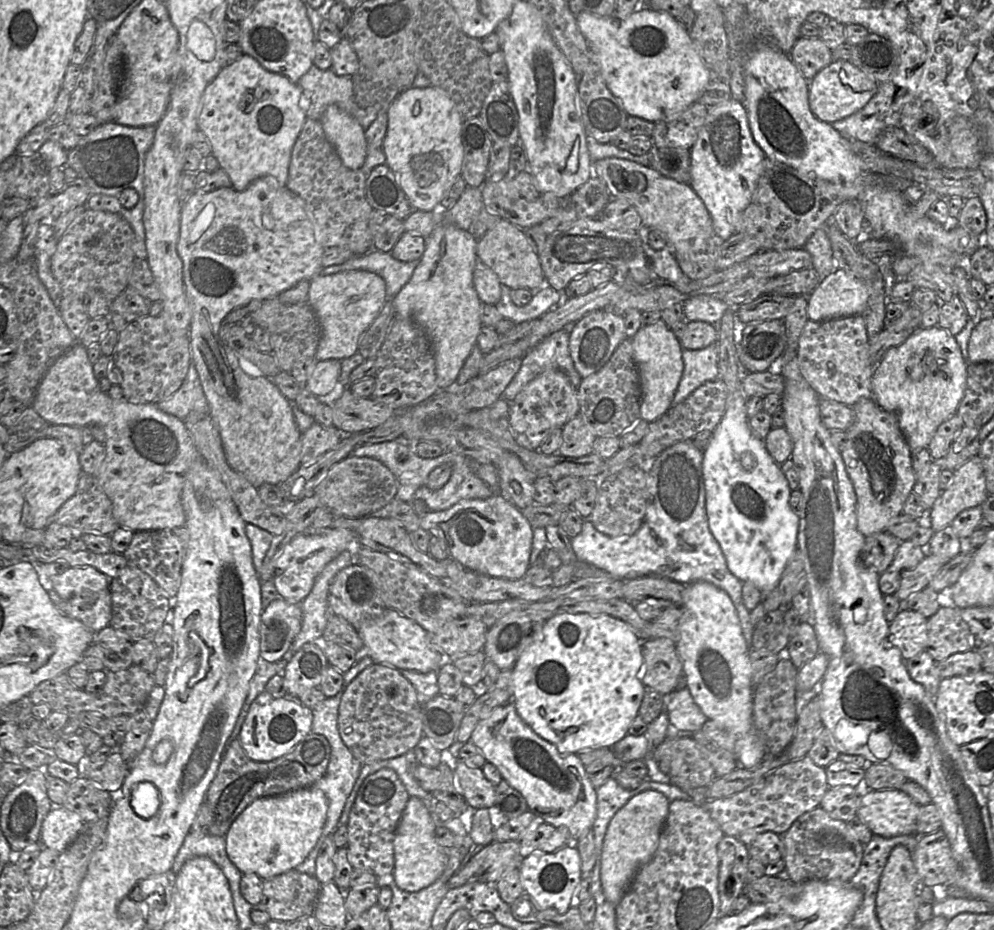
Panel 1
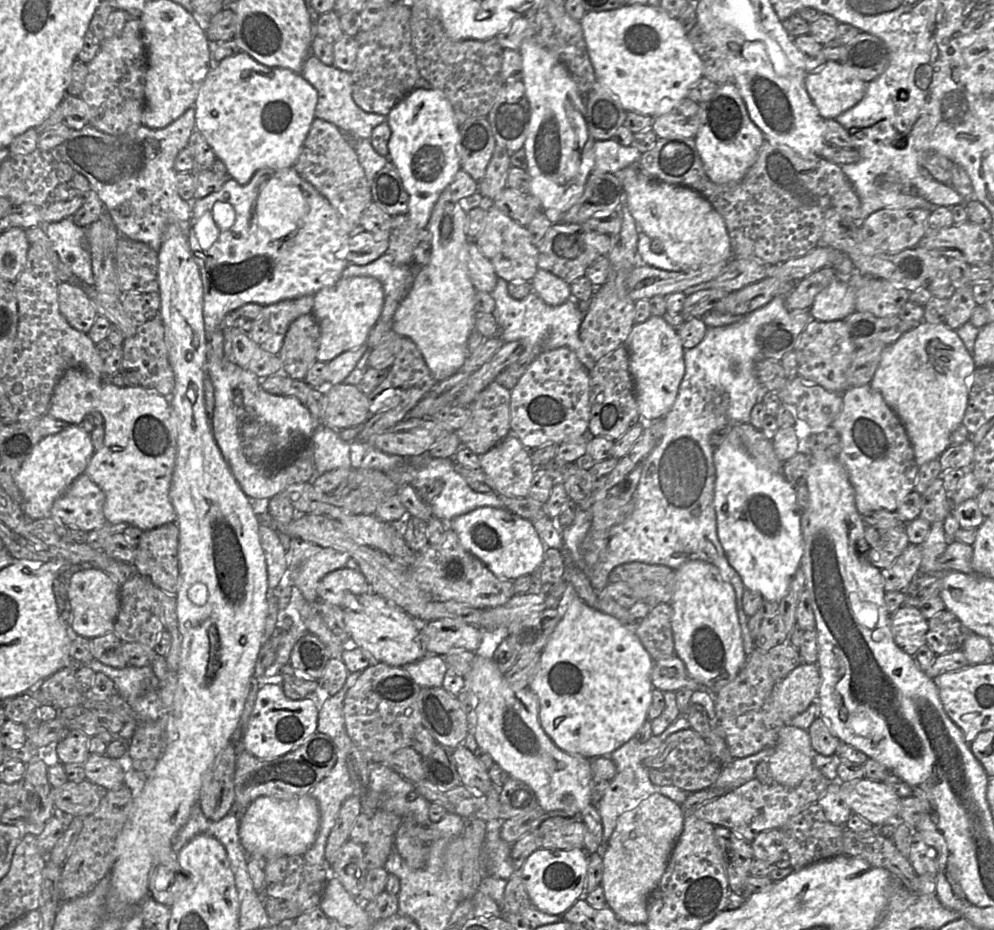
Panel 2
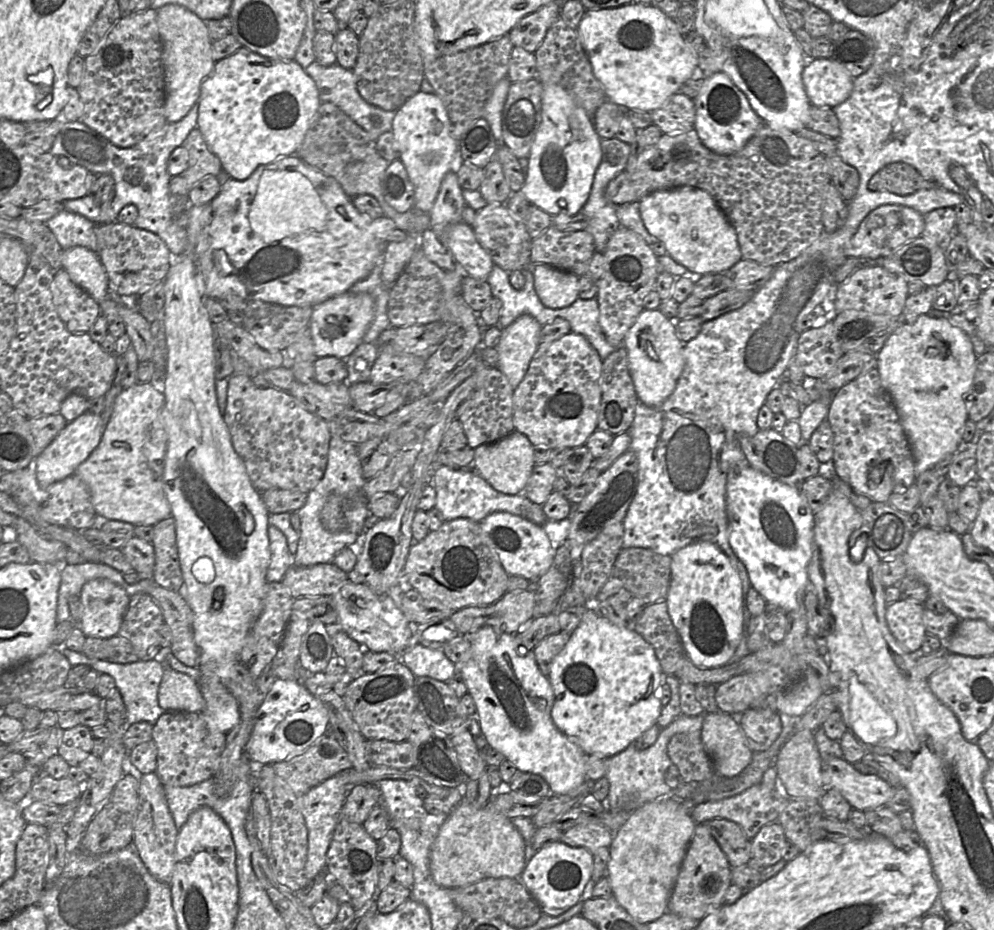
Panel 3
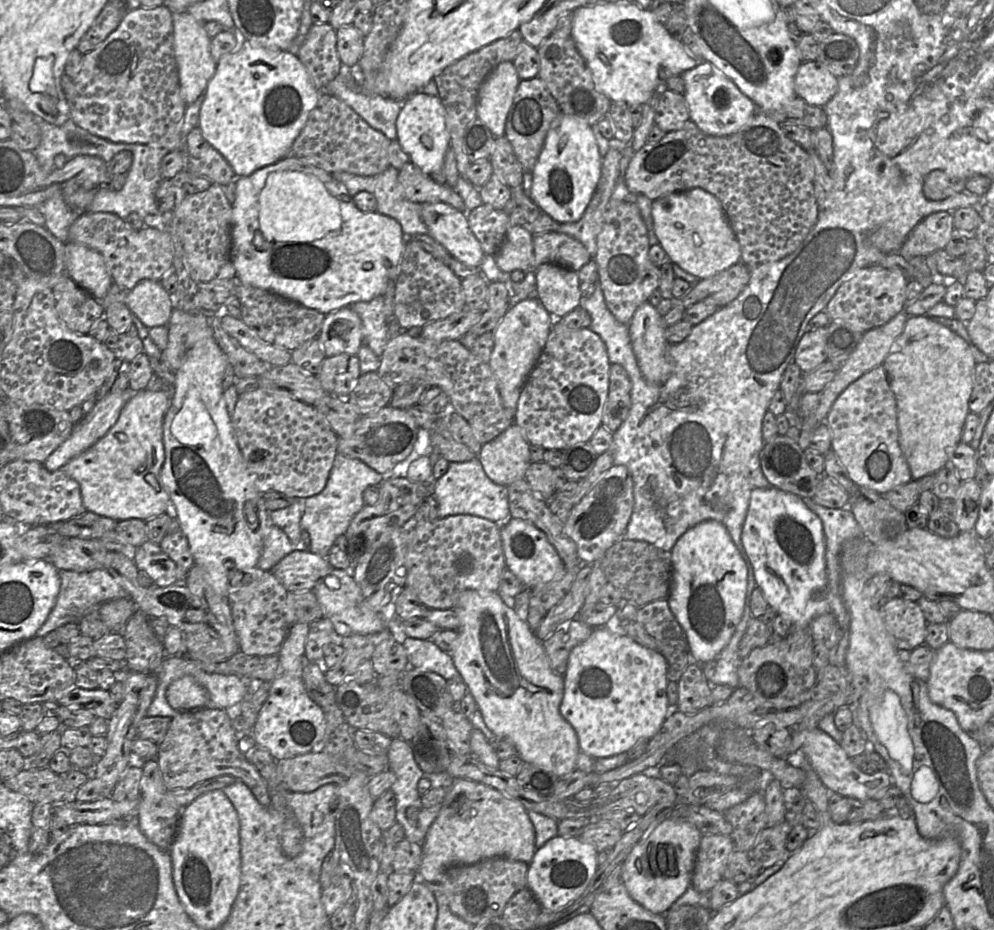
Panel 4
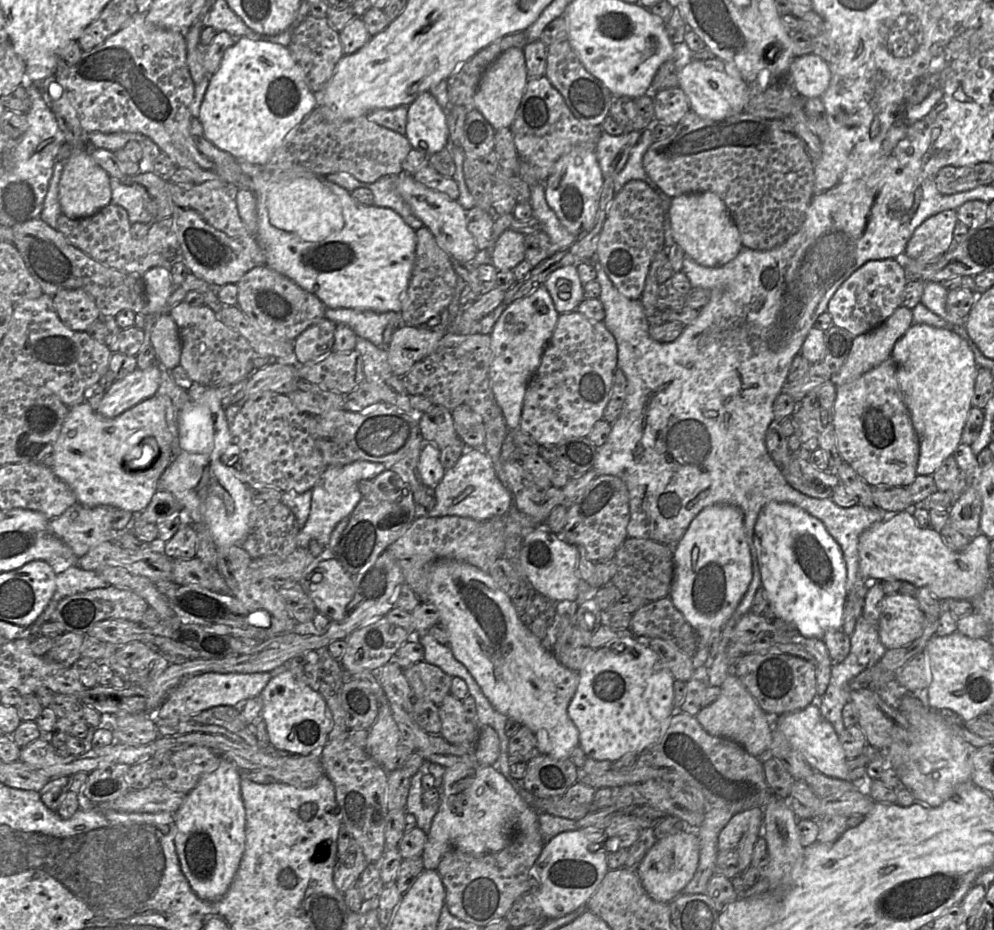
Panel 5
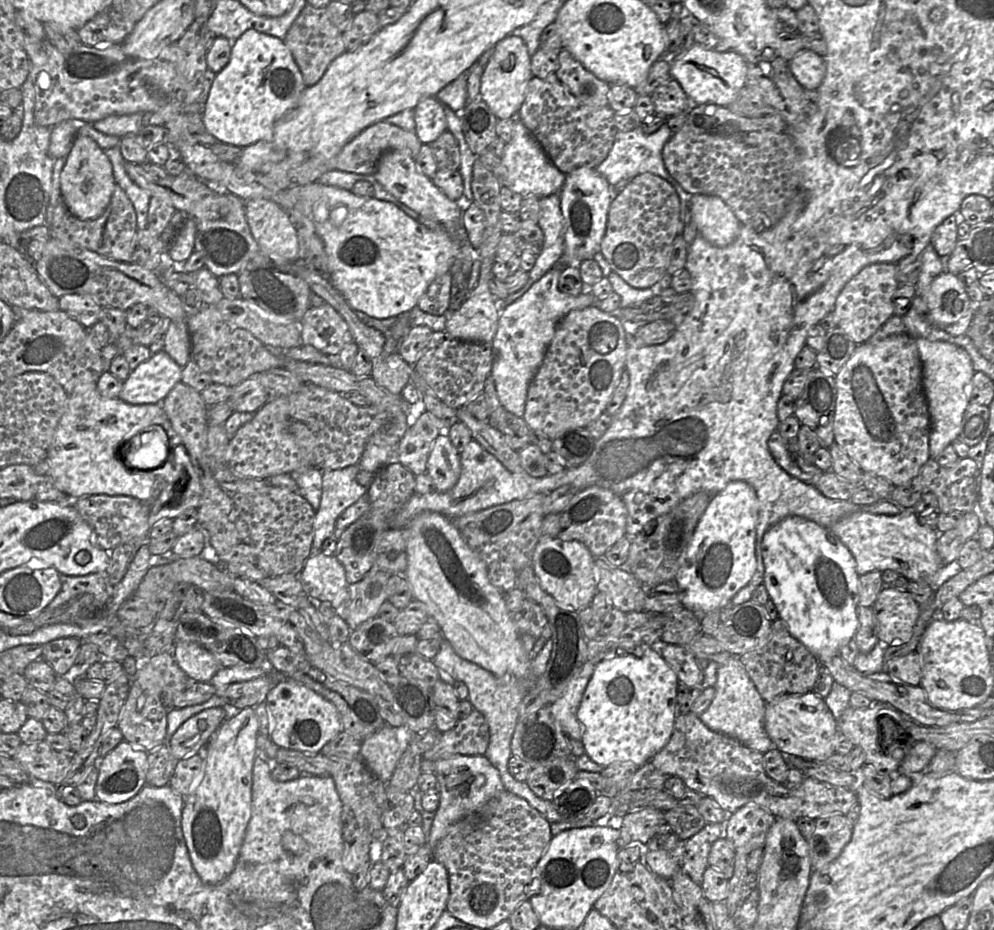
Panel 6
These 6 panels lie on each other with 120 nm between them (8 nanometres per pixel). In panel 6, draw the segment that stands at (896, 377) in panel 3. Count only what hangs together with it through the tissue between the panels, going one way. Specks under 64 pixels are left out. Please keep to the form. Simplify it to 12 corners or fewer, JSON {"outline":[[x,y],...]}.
{"outline":[[915,339],[930,459],[961,433],[975,371],[953,343]]}

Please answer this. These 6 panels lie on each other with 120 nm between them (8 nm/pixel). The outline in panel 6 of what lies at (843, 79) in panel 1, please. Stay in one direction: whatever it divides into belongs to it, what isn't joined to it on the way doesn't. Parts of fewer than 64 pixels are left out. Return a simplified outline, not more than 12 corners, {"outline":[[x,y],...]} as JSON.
{"outline":[[806,48],[789,68],[806,90],[817,90],[826,74],[824,58]]}

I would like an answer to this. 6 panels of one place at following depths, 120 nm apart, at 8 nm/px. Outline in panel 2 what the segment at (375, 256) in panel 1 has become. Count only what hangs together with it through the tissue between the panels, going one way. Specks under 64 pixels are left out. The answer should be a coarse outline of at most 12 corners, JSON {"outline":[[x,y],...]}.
{"outline":[[385,253],[349,264],[342,277],[370,276],[384,289],[380,321],[393,321],[416,264],[397,265]]}

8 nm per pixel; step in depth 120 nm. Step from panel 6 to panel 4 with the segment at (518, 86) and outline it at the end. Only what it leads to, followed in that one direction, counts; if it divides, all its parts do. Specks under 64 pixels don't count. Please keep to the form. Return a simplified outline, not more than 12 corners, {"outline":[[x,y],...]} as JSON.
{"outline":[[499,63],[481,85],[477,117],[497,138],[520,78]]}

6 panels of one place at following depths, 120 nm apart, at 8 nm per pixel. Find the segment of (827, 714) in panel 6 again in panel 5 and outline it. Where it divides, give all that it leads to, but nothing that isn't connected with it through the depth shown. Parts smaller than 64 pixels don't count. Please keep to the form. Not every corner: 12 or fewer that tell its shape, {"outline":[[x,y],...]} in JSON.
{"outline":[[817,701],[774,727],[815,771],[850,781],[839,736]]}

